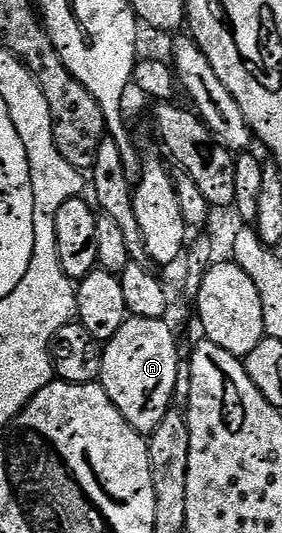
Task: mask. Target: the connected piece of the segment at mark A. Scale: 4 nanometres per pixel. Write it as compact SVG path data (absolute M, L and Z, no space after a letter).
M130 315L125 318L123 327L119 327L112 339L103 345L99 384L128 425L142 435L153 433L155 427L163 423L165 416L171 412L172 405L169 404L177 389L177 337L167 322L165 319L143 319Z

